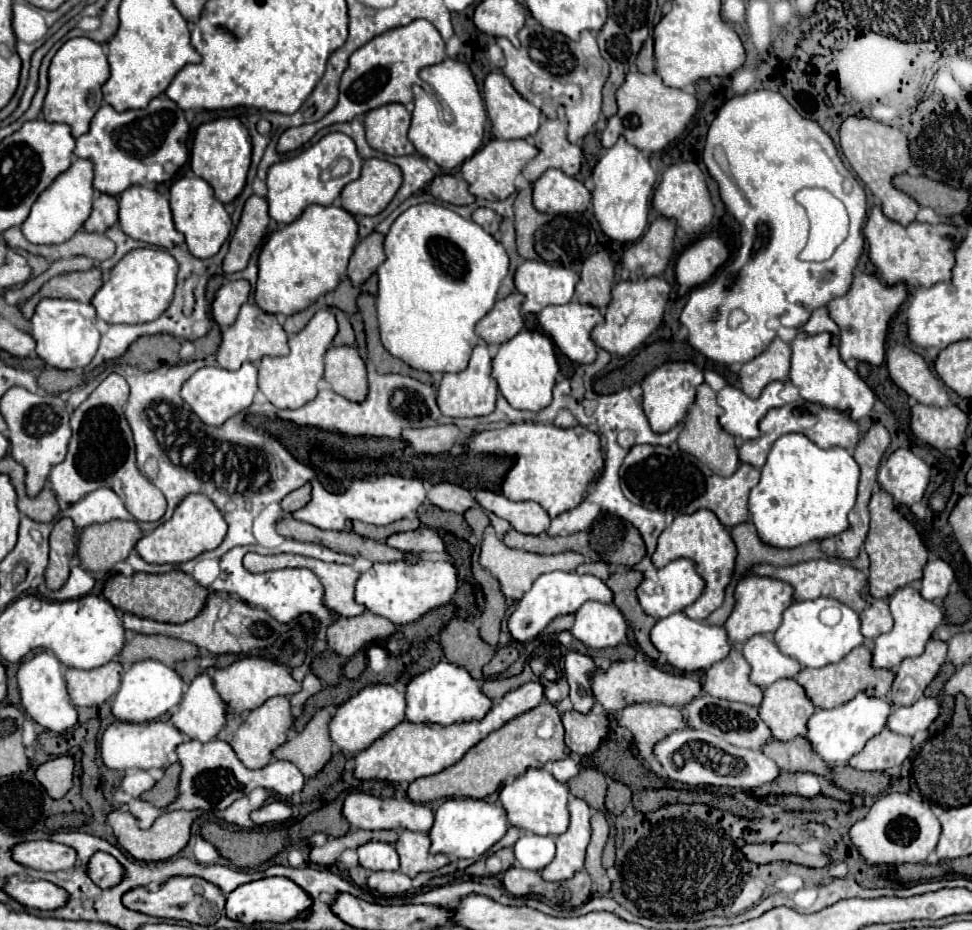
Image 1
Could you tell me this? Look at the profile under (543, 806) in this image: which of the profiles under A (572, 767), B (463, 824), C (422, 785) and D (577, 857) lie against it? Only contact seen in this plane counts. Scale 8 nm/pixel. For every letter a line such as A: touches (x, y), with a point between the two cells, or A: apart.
A: touches (554, 776)
B: touches (506, 812)
C: touches (522, 774)
D: touches (569, 817)

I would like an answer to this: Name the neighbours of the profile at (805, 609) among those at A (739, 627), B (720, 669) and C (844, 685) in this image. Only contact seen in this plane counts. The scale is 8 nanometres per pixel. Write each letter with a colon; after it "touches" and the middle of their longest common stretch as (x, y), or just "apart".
A: touches (781, 617)
B: apart
C: touches (836, 662)

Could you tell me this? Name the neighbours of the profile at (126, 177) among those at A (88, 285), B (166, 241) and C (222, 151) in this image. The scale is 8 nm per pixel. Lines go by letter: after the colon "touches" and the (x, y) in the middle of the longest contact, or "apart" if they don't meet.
A: apart
B: touches (137, 185)
C: touches (188, 151)

